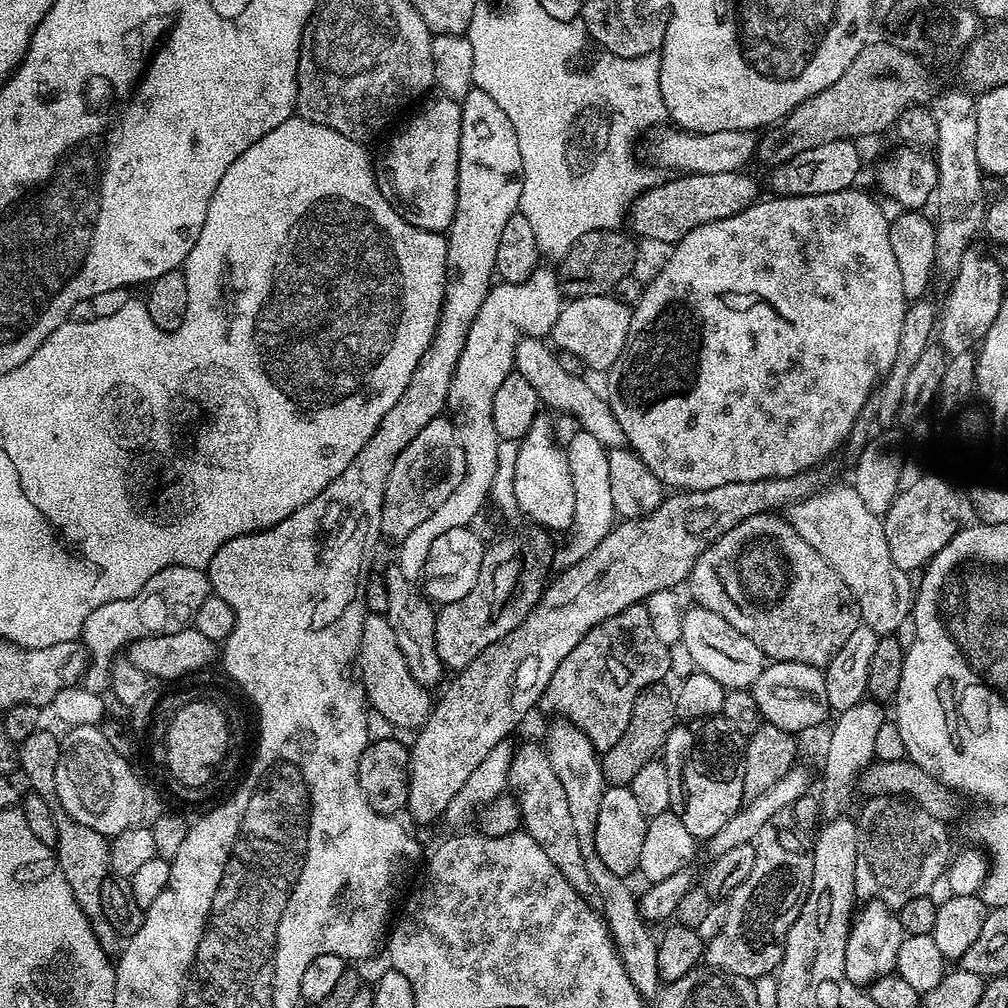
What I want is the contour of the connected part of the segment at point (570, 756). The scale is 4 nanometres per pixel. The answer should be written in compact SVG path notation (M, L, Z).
M556 722L548 732L546 747L550 764L562 782L562 790L566 790L566 802L570 802L570 818L574 821L574 831L578 834L578 842L582 846L582 858L586 862L586 871L590 873L590 882L594 882L598 897L598 908L602 913L612 942L616 945L616 953L620 955L622 966L626 970L626 978L634 982L634 990L652 1002L662 991L662 981L658 974L658 954L656 953L657 937L648 933L649 925L639 913L637 893L632 893L624 885L625 881L618 874L608 870L595 848L595 828L599 821L599 807L606 785L600 769L601 757L596 747L574 725L567 722Z

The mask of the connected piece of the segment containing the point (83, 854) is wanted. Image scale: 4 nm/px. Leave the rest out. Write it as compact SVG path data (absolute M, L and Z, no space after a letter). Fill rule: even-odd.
M53 807L52 813L58 826L58 842L54 849L56 861L62 866L62 874L66 874L66 882L70 882L70 890L74 890L74 898L78 898L78 906L82 906L82 910L91 920L92 929L102 950L109 954L115 953L121 947L122 938L106 920L102 910L102 886L110 876L109 837L98 834L98 830L90 830L90 826L82 826L82 822L74 822L74 818L70 818L64 808Z

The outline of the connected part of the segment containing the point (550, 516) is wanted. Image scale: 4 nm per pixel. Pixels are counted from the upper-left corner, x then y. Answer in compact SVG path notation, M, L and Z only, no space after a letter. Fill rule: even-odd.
M544 414L534 418L532 428L520 445L518 460L514 467L514 494L517 495L519 511L528 515L541 529L571 529L575 522L575 498L573 479L568 465L567 451L556 443L553 421Z

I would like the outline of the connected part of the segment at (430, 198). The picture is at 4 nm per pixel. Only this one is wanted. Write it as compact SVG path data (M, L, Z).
M436 94L393 134L374 160L378 190L413 230L447 233L458 202L458 158L462 134L461 101Z

